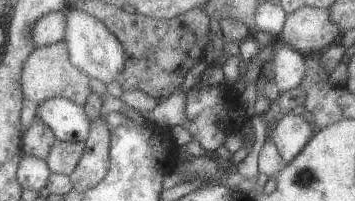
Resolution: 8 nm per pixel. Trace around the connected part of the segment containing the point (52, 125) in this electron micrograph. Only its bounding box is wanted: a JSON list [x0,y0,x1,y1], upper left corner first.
[35,97,90,144]

